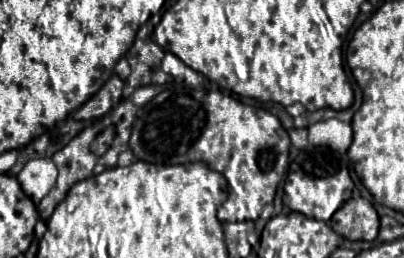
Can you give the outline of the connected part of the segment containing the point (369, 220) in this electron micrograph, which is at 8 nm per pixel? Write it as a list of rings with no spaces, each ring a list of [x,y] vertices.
[[[352,198],[344,208],[336,210],[330,220],[330,226],[340,236],[351,240],[372,242],[378,236],[380,218],[374,206],[364,198]]]

